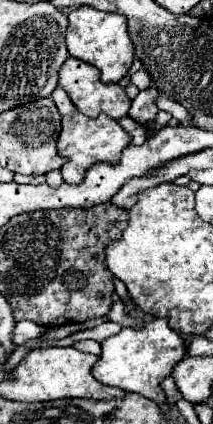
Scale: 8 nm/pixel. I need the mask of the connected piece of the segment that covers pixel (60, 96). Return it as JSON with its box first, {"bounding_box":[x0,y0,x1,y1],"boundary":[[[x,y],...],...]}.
{"bounding_box":[51,87,75,115],"boundary":[[[57,87],[57,89],[51,93],[51,99],[55,101],[55,105],[57,105],[57,109],[59,109],[61,115],[67,115],[67,113],[75,111],[75,105],[71,103],[71,99],[69,99],[69,95],[65,93],[63,87]]]}

